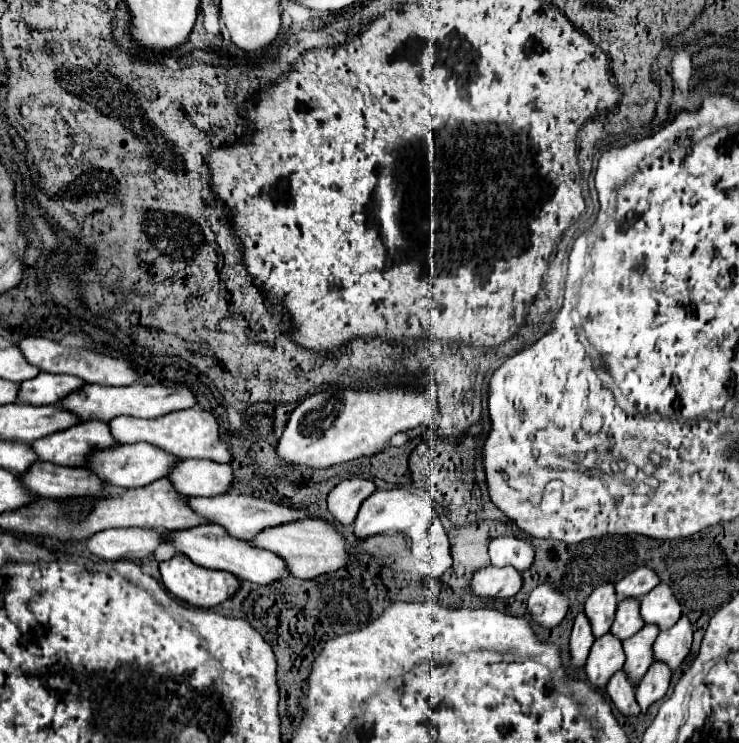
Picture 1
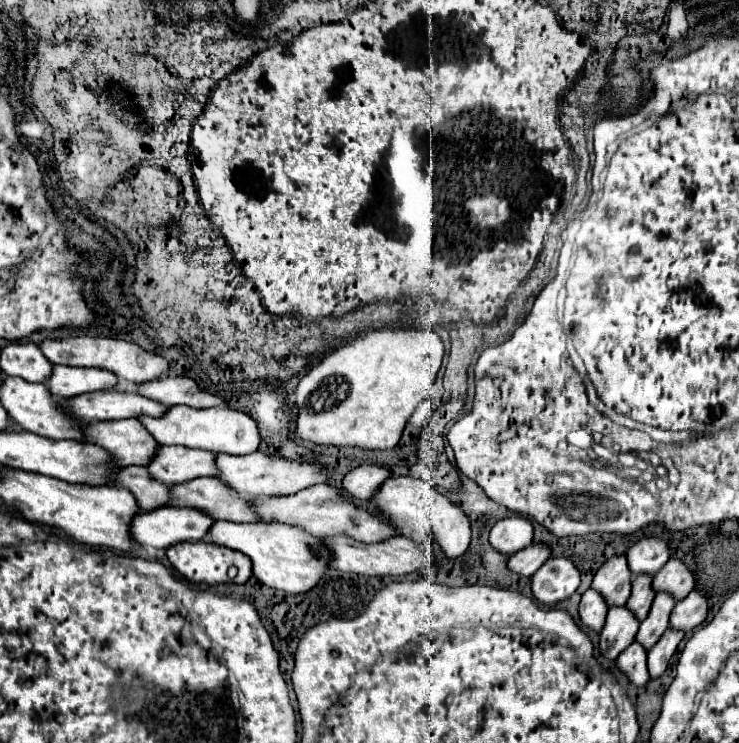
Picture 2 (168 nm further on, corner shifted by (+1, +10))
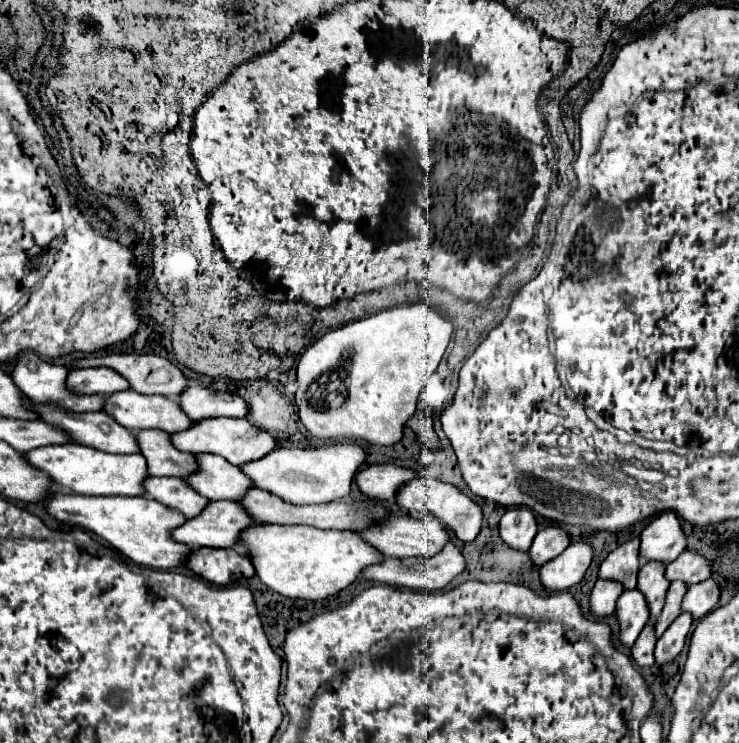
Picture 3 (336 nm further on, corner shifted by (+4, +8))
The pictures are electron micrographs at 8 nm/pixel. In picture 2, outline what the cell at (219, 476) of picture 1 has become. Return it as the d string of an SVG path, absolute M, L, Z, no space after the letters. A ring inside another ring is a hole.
M260 451L250 453L250 455L226 455L226 453L216 453L214 461L218 465L218 479L234 489L236 493L242 493L242 497L272 497L272 495L290 495L300 489L306 489L316 483L324 483L330 479L328 471L322 471L320 465L316 463L298 463L298 461L288 461L282 457L270 457Z

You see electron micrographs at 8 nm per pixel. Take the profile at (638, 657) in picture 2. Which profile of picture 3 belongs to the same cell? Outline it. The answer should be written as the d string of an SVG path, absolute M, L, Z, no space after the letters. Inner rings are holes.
M649 619L649 623L643 627L639 639L631 647L631 655L633 655L633 659L635 659L635 663L639 667L651 667L655 663L655 655L653 655L655 643L657 643L655 619Z

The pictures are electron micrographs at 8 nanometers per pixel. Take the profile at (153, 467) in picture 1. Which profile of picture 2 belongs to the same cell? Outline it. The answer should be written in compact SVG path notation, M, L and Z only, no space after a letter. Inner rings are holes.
M158 445L158 451L154 453L146 469L156 481L162 481L164 485L184 483L202 475L218 475L214 453L178 445Z

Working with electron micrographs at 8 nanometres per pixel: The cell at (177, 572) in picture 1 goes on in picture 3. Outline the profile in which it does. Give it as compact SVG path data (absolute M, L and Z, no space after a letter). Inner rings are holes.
M195 549L187 559L187 567L213 585L231 585L239 577L253 577L255 567L247 555L235 549Z

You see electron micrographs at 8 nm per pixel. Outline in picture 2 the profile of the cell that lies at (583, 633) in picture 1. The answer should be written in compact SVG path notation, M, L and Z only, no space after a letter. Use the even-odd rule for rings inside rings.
M588 589L582 595L578 613L580 613L582 625L586 625L594 633L600 633L602 627L604 627L604 619L606 619L608 607L606 607L606 603L604 603L604 599L602 599L600 593L596 593L594 589Z

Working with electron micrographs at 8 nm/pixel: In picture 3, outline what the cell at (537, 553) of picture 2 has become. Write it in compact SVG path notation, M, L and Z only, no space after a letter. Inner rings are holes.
M545 527L541 529L535 539L533 539L533 545L529 549L529 555L531 555L531 561L541 567L543 563L555 559L557 555L561 555L567 547L569 547L569 533L561 527Z

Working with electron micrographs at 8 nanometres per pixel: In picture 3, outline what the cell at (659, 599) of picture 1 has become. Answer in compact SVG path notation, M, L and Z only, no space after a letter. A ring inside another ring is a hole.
M685 551L675 561L667 563L665 575L669 581L681 579L687 585L695 585L711 577L711 563L707 563L705 555L699 555L697 551Z

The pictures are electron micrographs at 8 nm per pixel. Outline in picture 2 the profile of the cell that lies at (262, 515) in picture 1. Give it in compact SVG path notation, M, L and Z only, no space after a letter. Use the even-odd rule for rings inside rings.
M312 485L306 487L294 495L282 495L282 497L264 497L264 499L250 499L250 509L258 513L258 523L272 525L272 523L284 523L284 525L296 525L298 529L314 535L314 537L328 537L336 533L350 535L362 543L374 543L388 539L394 533L394 529L378 519L376 515L368 513L366 509L354 507L342 493L332 489L330 485Z

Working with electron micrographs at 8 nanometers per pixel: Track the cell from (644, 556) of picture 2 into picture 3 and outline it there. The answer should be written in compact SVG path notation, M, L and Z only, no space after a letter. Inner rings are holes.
M663 511L641 531L641 559L671 563L687 549L681 521L673 511Z

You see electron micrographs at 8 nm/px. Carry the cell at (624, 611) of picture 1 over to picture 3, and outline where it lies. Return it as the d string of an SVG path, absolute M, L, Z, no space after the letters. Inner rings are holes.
M645 563L639 571L639 583L637 589L647 597L651 617L659 617L659 611L663 609L667 587L671 581L663 575L665 565L663 563Z

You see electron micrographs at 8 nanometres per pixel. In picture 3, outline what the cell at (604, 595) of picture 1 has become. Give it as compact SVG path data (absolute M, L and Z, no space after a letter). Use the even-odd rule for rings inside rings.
M639 537L619 545L615 551L607 555L607 559L599 567L601 579L621 581L625 589L637 587L637 573L639 573Z

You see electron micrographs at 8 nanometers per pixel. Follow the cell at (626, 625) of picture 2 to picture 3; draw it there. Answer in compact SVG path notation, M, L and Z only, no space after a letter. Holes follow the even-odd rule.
M631 589L625 591L619 601L617 601L617 611L615 611L619 625L621 625L621 641L625 645L633 645L635 639L639 637L641 629L645 627L647 619L649 619L649 611L647 611L647 599L643 599L643 595L639 593L639 589Z

